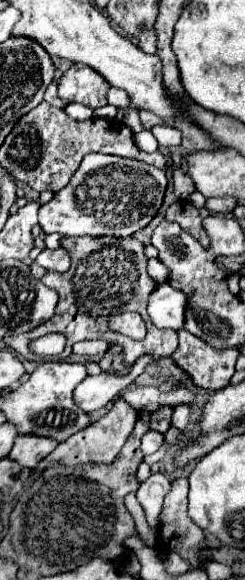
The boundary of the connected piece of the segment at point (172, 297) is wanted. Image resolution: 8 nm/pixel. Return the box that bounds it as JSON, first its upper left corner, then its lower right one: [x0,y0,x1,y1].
[146,284,186,328]

